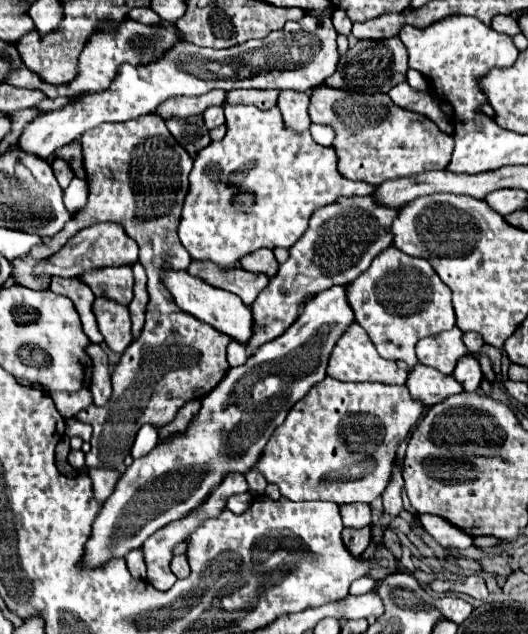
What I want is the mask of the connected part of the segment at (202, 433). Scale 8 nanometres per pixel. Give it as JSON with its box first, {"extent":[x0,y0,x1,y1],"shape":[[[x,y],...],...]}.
{"extent":[86,286,354,568],"shape":[[[334,286],[308,300],[296,322],[282,336],[260,346],[244,366],[230,368],[222,382],[202,398],[202,408],[190,422],[186,434],[178,434],[170,442],[158,444],[146,458],[138,458],[132,462],[132,466],[126,468],[124,476],[116,484],[114,494],[104,502],[104,508],[94,522],[94,534],[86,544],[86,562],[90,564],[90,568],[102,566],[102,562],[110,560],[112,556],[124,556],[128,550],[140,548],[144,540],[156,530],[192,512],[222,482],[228,472],[248,472],[258,462],[268,438],[284,422],[290,408],[314,384],[326,378],[328,356],[350,322],[354,322],[354,312],[346,302],[344,286]]]}

